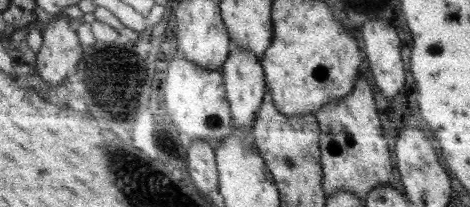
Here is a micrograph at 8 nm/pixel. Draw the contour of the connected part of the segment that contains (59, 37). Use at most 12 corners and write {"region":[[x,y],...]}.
{"region":[[68,17],[43,30],[36,71],[56,88],[80,63]]}

